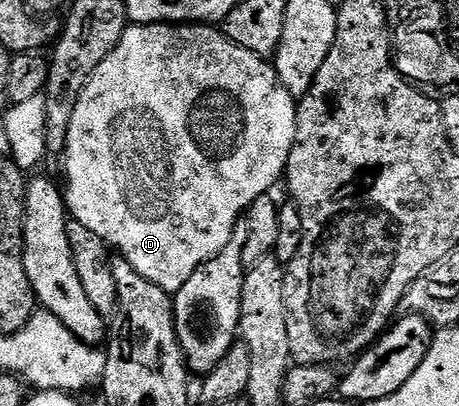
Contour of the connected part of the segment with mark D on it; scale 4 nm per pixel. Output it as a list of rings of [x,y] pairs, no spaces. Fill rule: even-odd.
[[[131,24],[121,42],[117,42],[113,54],[93,70],[85,90],[81,90],[81,98],[77,98],[73,122],[69,122],[65,203],[70,219],[81,222],[81,226],[89,226],[89,230],[104,240],[108,248],[124,256],[141,278],[149,278],[149,282],[161,286],[166,292],[179,292],[202,264],[225,250],[235,224],[243,219],[251,204],[268,195],[272,191],[270,188],[284,179],[295,141],[296,111],[296,97],[285,90],[274,67],[264,57],[237,46],[218,27],[209,24]]]

